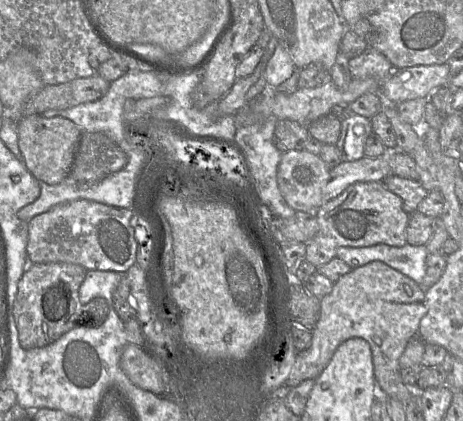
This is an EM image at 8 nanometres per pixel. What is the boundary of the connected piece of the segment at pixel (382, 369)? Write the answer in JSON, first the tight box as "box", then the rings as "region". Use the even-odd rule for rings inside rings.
{"box":[284,261,427,405],"region":[[[380,261],[352,269],[334,283],[330,294],[320,299],[321,314],[312,331],[311,346],[297,354],[284,387],[294,388],[304,380],[315,380],[328,366],[343,342],[351,338],[361,338],[371,347],[374,376],[382,392],[403,405],[417,402],[420,391],[409,389],[402,382],[399,360],[408,342],[418,335],[420,321],[427,313],[426,290]]]}

